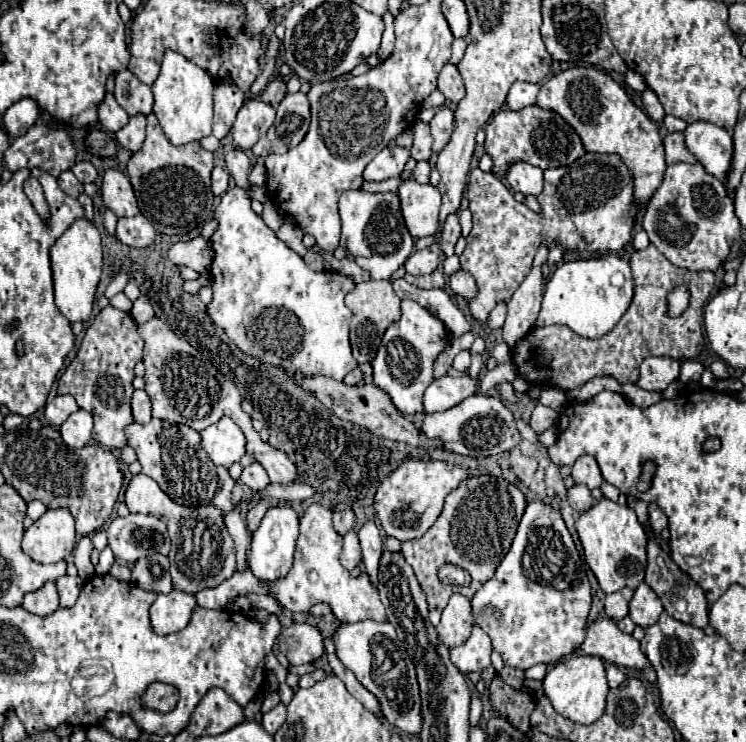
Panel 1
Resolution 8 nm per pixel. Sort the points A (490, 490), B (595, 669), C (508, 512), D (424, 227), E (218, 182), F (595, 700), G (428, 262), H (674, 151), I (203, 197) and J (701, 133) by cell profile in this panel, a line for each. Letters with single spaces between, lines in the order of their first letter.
A C
B F
D
E
G
H
I
J

